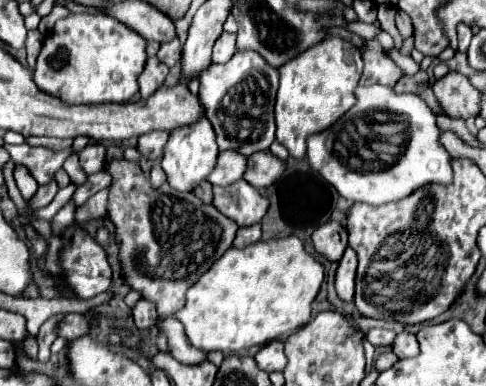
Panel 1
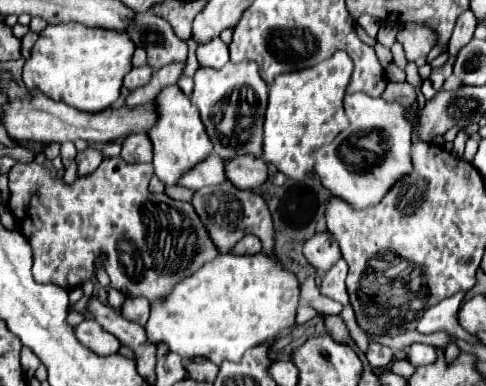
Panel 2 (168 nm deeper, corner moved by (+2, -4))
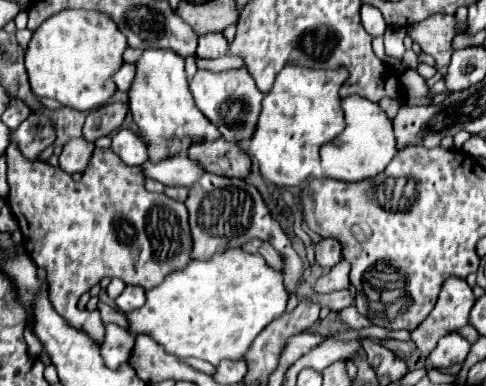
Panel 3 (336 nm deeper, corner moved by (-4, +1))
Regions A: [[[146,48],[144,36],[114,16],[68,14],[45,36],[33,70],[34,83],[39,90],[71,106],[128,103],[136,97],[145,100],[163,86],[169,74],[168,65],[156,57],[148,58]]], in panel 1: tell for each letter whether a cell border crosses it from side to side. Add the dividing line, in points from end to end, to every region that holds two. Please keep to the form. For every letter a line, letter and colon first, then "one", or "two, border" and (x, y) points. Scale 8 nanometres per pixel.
A: two, border (148, 58), (137, 77), (138, 96)

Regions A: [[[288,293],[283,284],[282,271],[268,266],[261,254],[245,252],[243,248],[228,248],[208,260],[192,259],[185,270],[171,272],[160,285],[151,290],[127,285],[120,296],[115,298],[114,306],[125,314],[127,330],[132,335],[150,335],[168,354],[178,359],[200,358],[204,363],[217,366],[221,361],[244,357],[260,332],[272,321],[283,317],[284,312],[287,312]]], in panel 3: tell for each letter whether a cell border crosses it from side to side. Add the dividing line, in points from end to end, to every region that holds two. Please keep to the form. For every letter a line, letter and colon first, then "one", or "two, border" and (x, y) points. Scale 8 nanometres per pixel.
A: two, border (147, 290), (145, 292), (145, 302), (139, 308), (125, 314)

